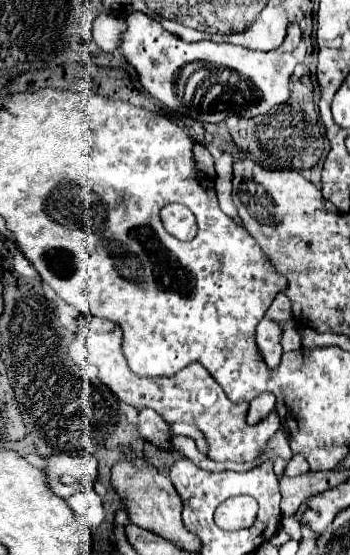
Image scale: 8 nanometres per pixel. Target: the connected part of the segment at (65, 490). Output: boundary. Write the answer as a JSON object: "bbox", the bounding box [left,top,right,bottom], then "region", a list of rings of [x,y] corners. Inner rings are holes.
{"bbox":[45,455,97,497],"region":[[[49,455],[45,459],[45,479],[49,489],[59,497],[69,497],[79,489],[91,487],[97,481],[97,461],[91,455],[69,457]]]}

